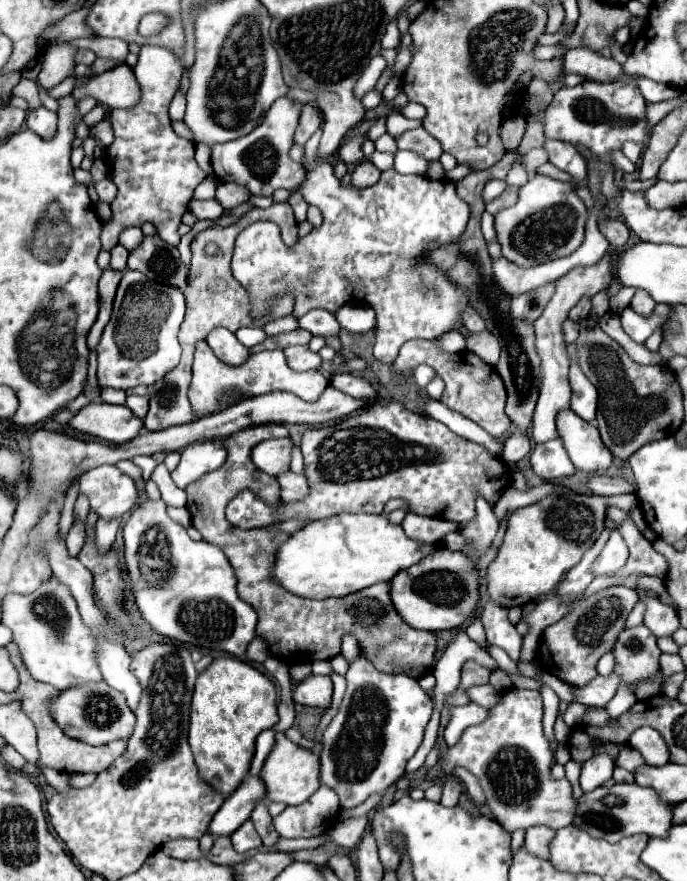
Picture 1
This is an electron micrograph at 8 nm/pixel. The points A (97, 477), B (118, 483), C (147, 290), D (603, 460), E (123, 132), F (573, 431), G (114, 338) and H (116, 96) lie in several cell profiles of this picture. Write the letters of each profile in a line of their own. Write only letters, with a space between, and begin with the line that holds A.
A B
C G
D F
E
H

